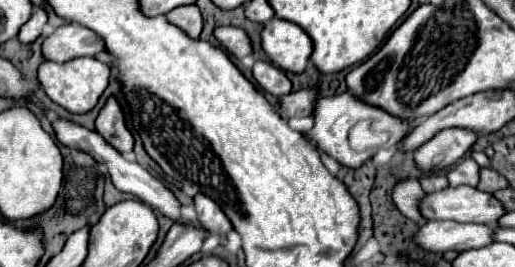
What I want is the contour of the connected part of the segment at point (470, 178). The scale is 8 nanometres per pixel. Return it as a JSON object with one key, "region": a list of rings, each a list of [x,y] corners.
{"region":[[[467,157],[455,169],[451,169],[447,173],[447,179],[449,179],[449,185],[453,185],[453,187],[457,187],[457,185],[477,187],[477,183],[479,183],[479,165],[471,157]]]}

